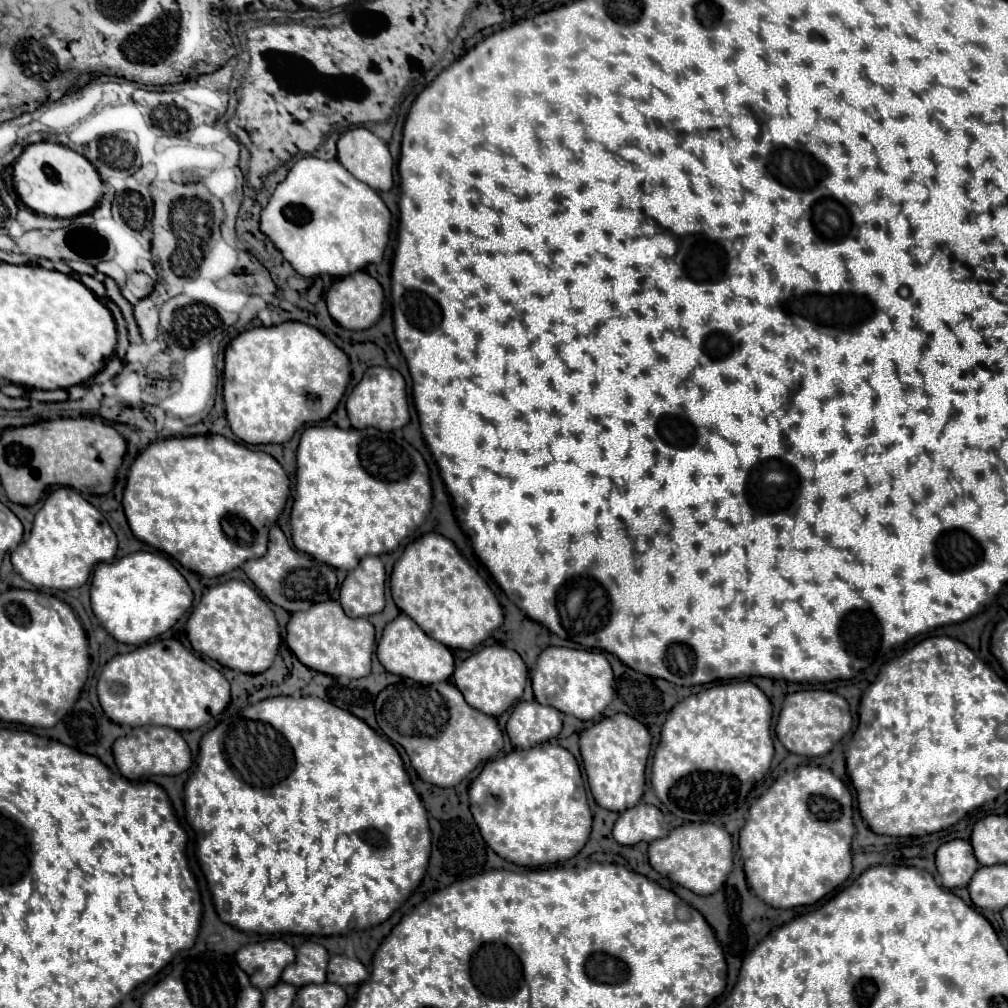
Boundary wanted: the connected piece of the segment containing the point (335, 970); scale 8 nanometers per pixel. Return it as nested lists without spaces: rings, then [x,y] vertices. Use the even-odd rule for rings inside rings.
[[[332,956],[330,964],[328,964],[328,980],[340,986],[348,986],[348,984],[358,984],[364,982],[368,978],[368,970],[364,968],[364,964],[356,958],[348,958],[348,956]]]

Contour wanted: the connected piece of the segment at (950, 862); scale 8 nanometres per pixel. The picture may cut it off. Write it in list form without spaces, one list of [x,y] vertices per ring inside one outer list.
[[[968,840],[944,842],[936,852],[936,868],[942,878],[944,888],[968,886],[972,874],[980,868],[976,856],[972,854],[972,844]]]

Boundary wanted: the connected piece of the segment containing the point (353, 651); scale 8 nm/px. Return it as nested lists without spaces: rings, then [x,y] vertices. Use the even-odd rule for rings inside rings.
[[[328,600],[308,608],[306,612],[292,614],[286,632],[286,644],[310,670],[348,678],[362,678],[370,674],[374,652],[374,626],[366,618],[348,618],[340,602]]]

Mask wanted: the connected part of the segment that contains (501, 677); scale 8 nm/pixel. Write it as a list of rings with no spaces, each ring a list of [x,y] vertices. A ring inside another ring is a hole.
[[[498,644],[480,648],[472,656],[468,656],[452,674],[452,682],[464,694],[466,702],[488,716],[500,716],[512,704],[516,704],[522,698],[526,680],[528,680],[528,670],[520,654]]]

